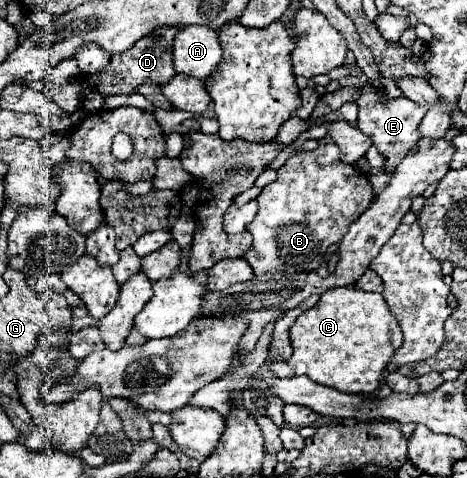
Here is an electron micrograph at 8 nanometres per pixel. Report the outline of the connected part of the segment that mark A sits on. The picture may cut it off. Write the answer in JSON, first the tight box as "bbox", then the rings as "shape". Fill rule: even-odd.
{"bbox":[173,25,221,79],"shape":[[[203,25],[179,29],[173,43],[173,65],[177,73],[205,79],[221,61],[221,45],[217,33]]]}

